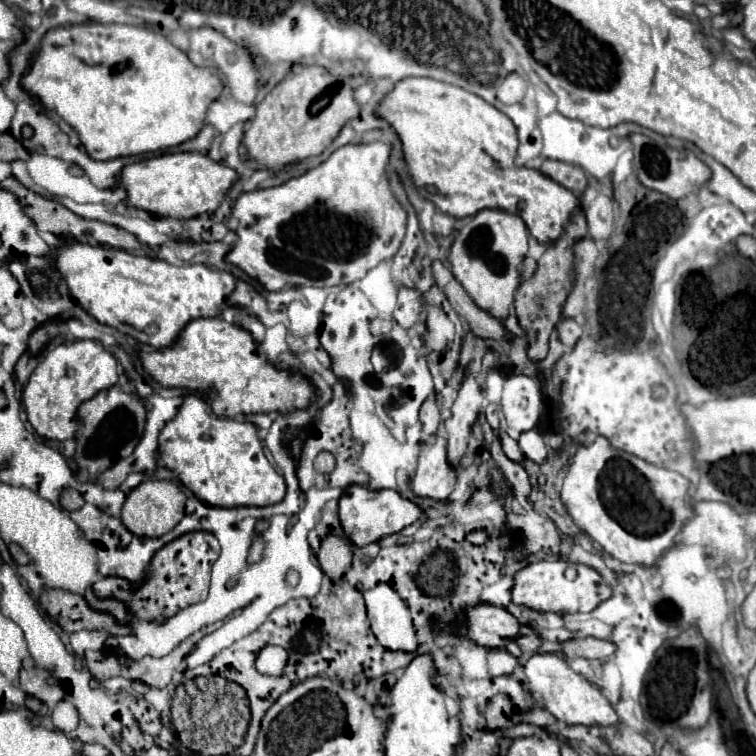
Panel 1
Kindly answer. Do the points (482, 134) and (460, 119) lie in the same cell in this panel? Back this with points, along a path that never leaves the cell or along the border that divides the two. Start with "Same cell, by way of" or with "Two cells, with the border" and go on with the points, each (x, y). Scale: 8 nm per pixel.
Same cell, by way of (473, 123)

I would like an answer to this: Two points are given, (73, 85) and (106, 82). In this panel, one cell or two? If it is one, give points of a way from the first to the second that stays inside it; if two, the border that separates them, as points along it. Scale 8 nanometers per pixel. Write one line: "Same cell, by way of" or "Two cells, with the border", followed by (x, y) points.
Same cell, by way of (86, 81)

